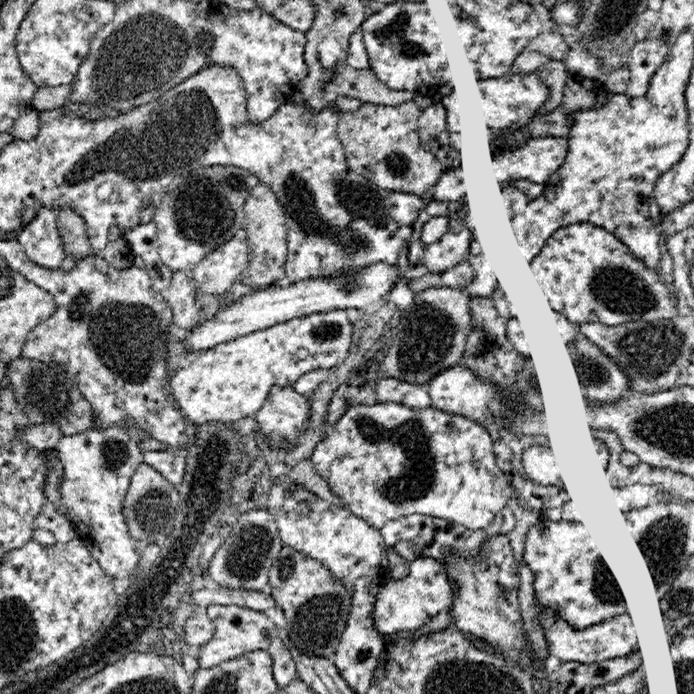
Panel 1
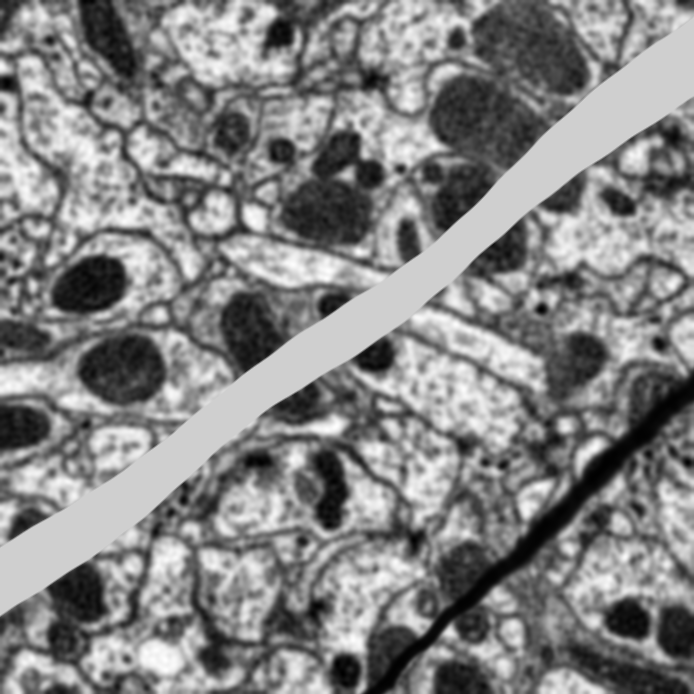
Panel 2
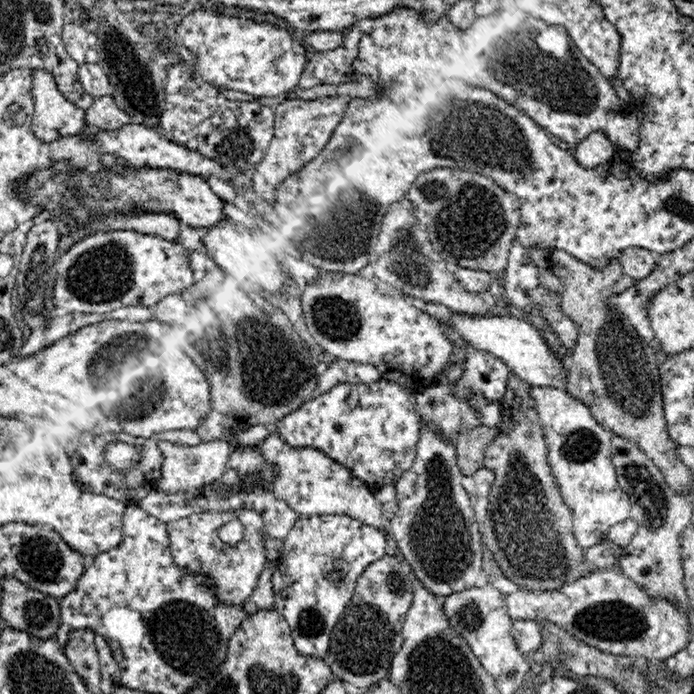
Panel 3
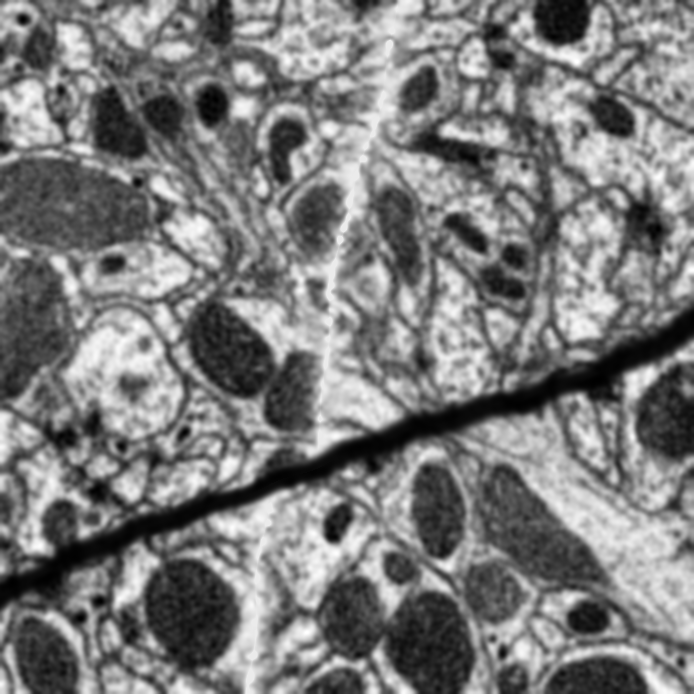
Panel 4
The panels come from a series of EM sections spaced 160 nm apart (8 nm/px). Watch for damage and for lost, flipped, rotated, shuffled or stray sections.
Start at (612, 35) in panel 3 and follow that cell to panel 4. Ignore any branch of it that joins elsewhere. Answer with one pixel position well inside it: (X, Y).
(561, 24)

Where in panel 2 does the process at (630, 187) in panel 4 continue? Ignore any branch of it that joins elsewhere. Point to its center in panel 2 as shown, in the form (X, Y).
(505, 29)

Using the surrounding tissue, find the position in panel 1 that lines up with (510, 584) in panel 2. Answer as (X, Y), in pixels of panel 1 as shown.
(175, 585)

